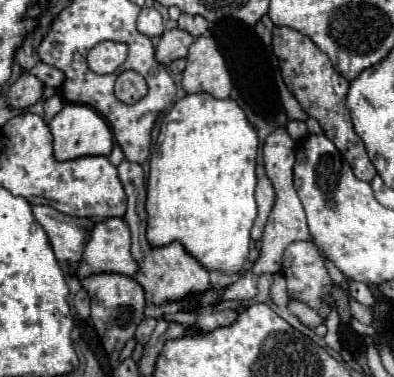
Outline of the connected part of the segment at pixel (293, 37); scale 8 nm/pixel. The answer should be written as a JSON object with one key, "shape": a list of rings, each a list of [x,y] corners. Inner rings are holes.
{"shape":[[[274,28],[274,38],[272,38],[272,52],[278,56],[280,60],[280,70],[282,70],[282,78],[288,86],[288,90],[296,96],[296,100],[300,102],[300,106],[306,110],[308,116],[314,116],[326,138],[330,142],[336,142],[336,148],[340,152],[350,150],[350,166],[356,174],[356,178],[360,178],[362,182],[370,182],[376,176],[374,166],[370,164],[364,144],[358,138],[358,134],[354,132],[352,120],[350,120],[350,112],[346,108],[346,96],[348,96],[348,82],[336,72],[336,68],[332,66],[330,58],[304,34],[300,34],[298,30],[292,28]]]}

